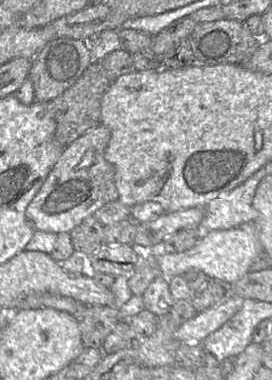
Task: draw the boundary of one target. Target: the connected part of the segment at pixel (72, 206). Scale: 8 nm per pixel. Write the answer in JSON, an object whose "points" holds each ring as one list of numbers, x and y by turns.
{"points":[[100,124,64,148,25,211,27,221,35,230,56,234,70,233,85,218,93,216,104,204,118,200,115,167,104,157,110,138,110,129]]}

